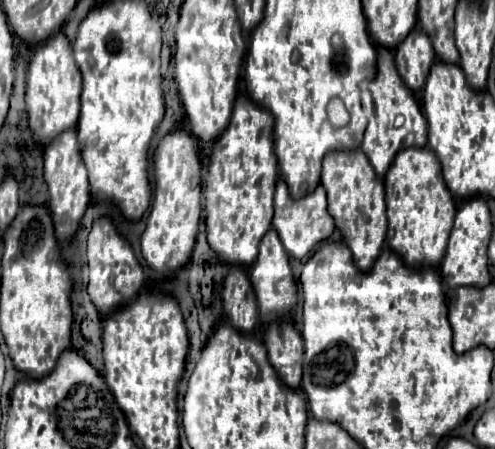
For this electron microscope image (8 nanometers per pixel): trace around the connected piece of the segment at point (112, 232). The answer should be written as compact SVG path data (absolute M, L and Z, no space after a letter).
M101 216L93 222L87 242L87 262L89 262L89 294L93 304L101 314L111 312L115 306L131 302L143 288L143 268L133 254L129 242L119 234L117 226L109 216Z

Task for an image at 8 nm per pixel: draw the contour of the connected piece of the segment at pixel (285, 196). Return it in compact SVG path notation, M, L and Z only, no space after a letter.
M279 178L277 188L275 188L275 216L273 216L273 228L279 232L279 238L293 258L303 258L307 256L313 246L325 238L331 236L333 232L333 218L327 212L327 200L325 200L325 188L319 184L313 194L307 194L299 200L293 200L287 188L287 182Z

